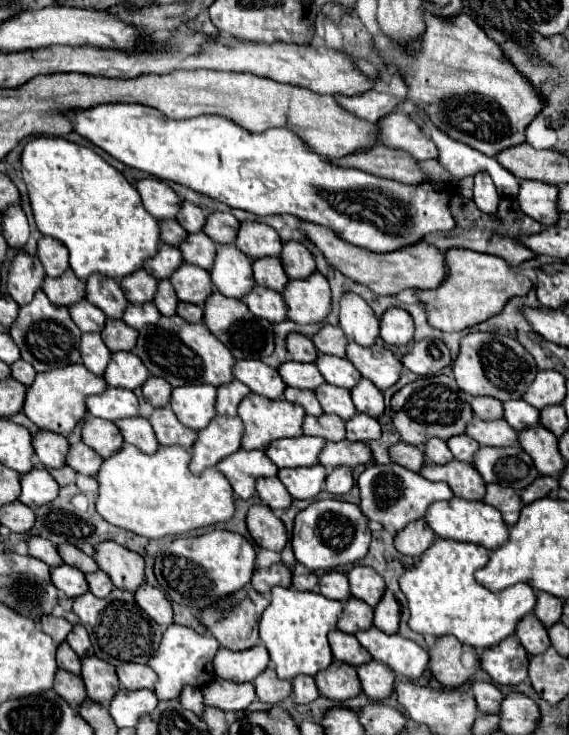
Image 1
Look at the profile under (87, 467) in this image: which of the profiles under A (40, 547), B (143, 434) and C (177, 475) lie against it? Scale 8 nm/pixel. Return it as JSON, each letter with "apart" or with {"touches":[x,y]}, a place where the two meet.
{"A":"apart","B":"apart","C":{"touches":[100,467]}}

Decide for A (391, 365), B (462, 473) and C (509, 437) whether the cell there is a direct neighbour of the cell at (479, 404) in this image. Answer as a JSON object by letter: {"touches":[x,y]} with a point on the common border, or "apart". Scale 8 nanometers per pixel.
{"A":"apart","B":"apart","C":{"touches":[487,420]}}

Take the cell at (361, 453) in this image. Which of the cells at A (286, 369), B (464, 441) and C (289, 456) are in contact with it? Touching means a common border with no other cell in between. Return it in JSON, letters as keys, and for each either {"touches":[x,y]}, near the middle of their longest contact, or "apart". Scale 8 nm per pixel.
{"A":"apart","B":"apart","C":{"touches":[320,453]}}

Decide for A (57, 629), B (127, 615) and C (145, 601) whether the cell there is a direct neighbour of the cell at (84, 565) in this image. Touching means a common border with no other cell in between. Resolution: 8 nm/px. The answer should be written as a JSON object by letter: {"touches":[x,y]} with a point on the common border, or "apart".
{"A":"apart","B":"apart","C":"apart"}

